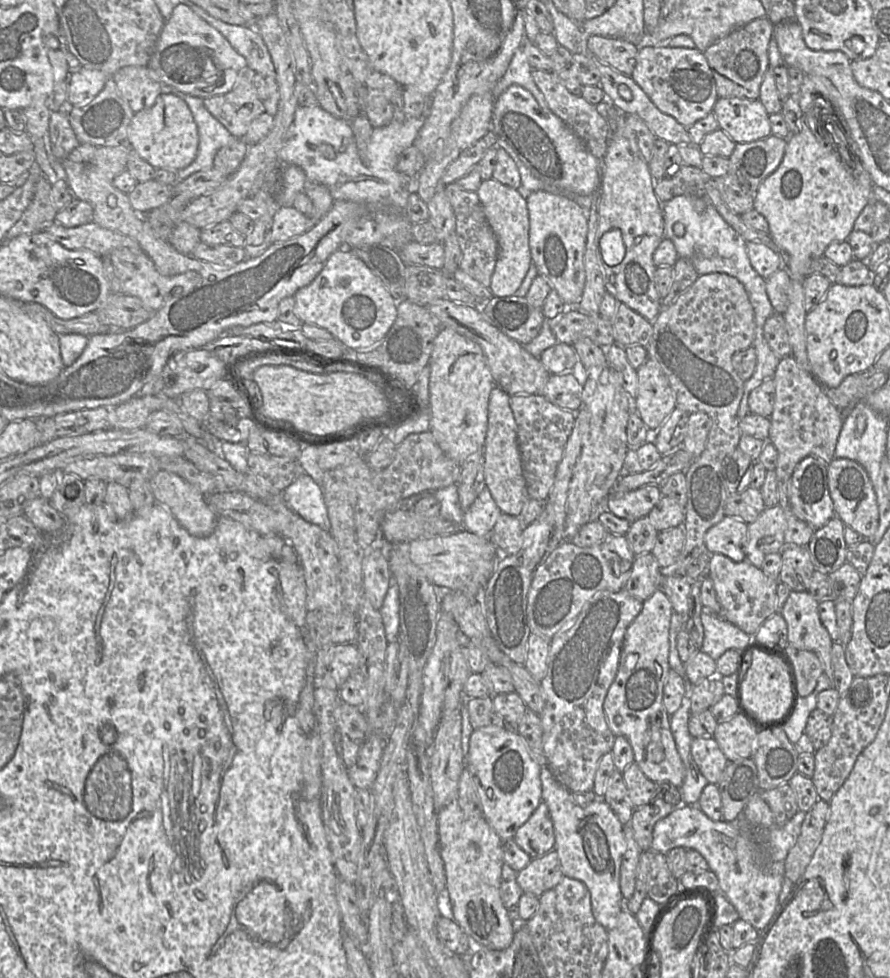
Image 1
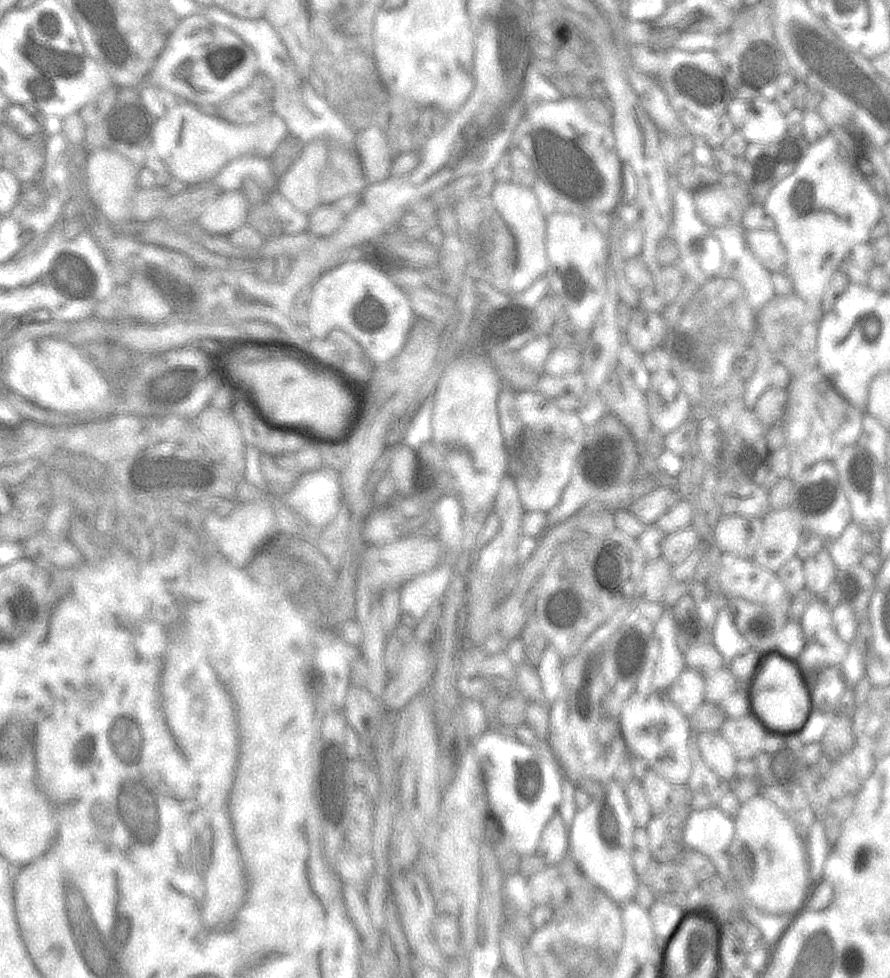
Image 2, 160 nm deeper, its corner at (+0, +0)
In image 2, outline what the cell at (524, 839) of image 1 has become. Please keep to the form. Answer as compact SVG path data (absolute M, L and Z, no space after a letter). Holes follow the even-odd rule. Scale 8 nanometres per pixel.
M558 812L543 828L536 854L543 858L547 866L558 866L569 856L569 830Z

